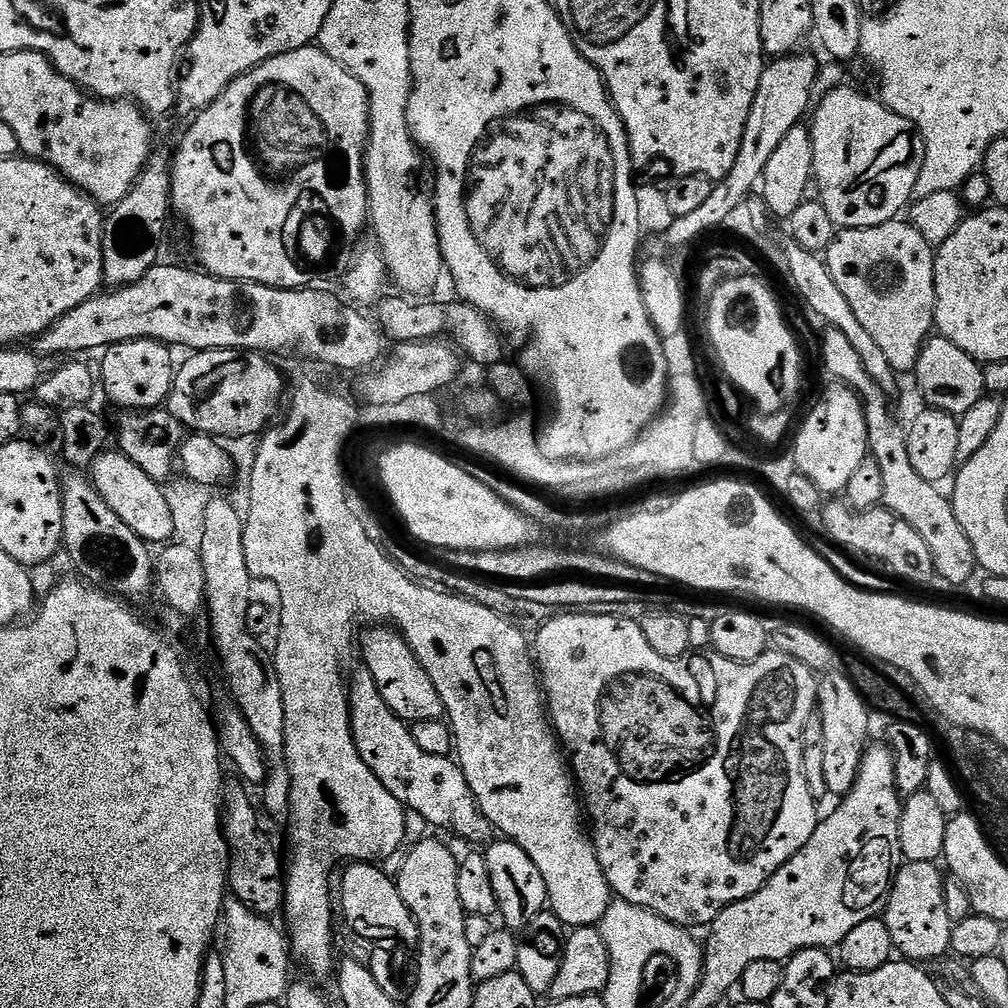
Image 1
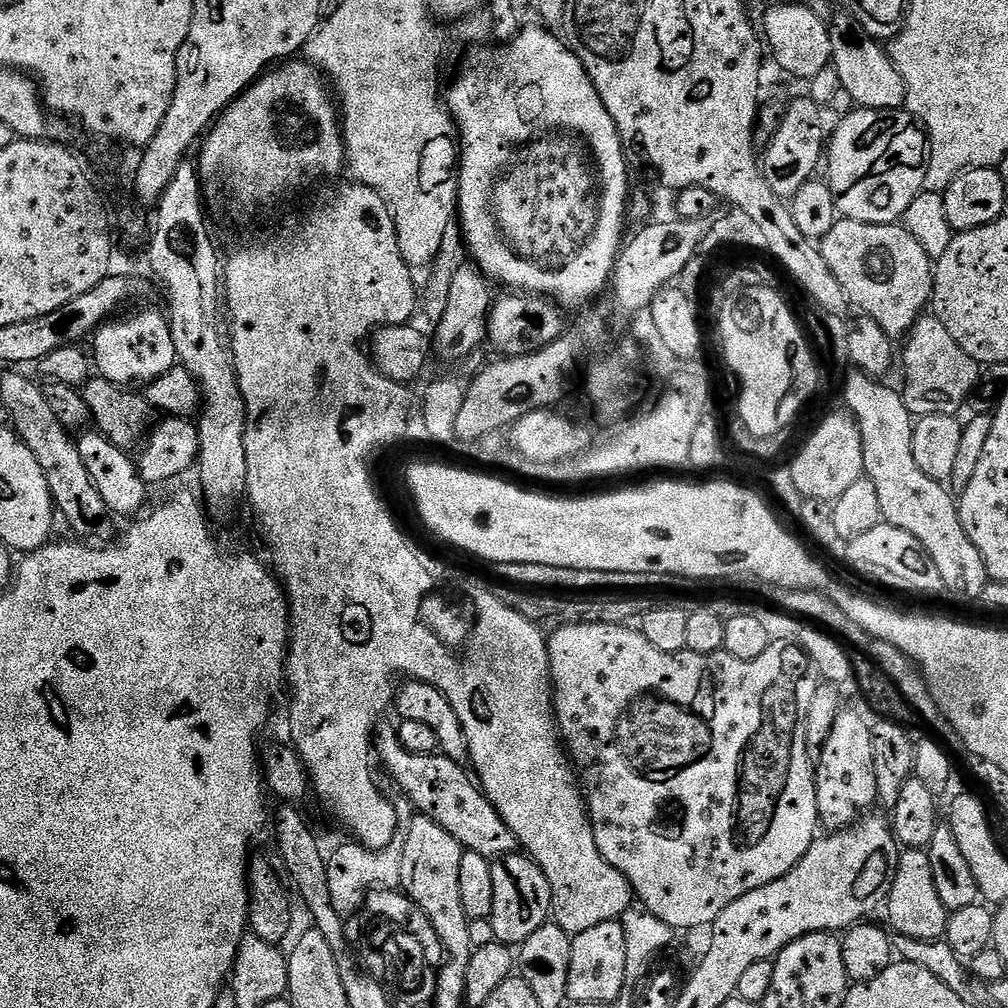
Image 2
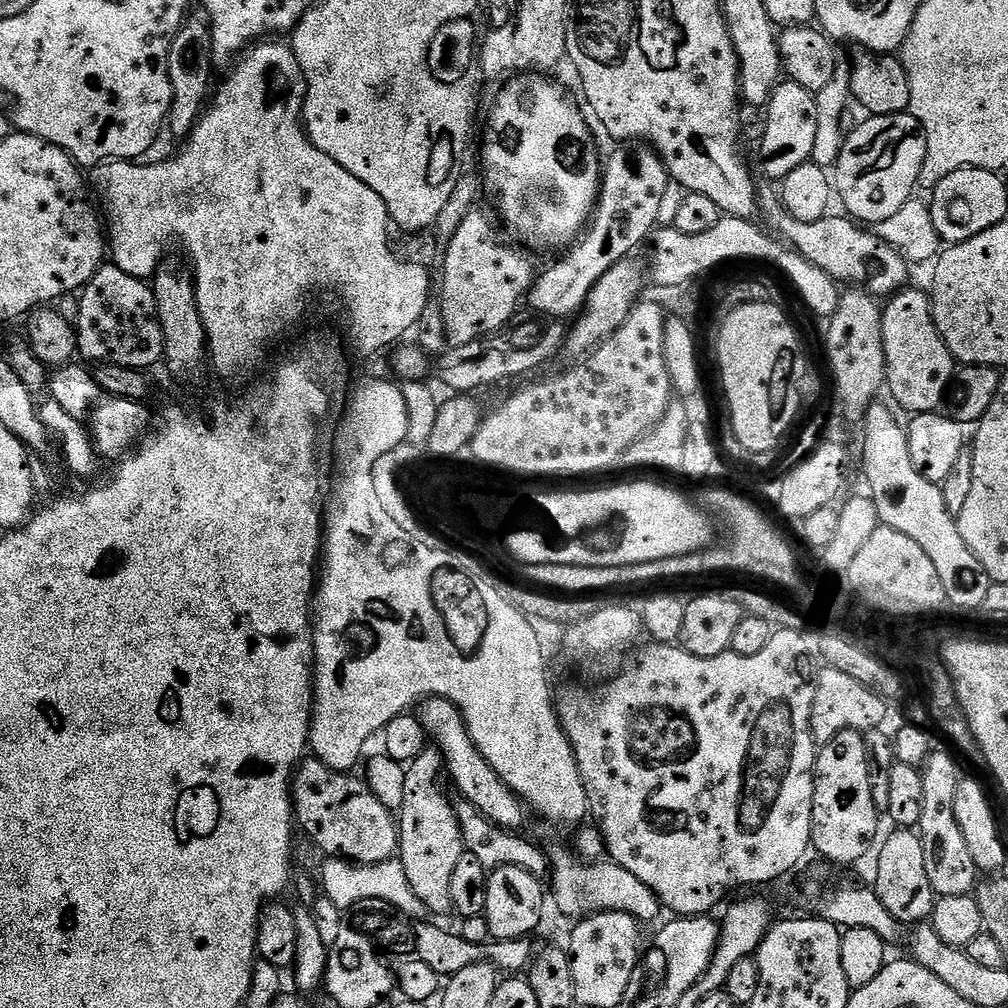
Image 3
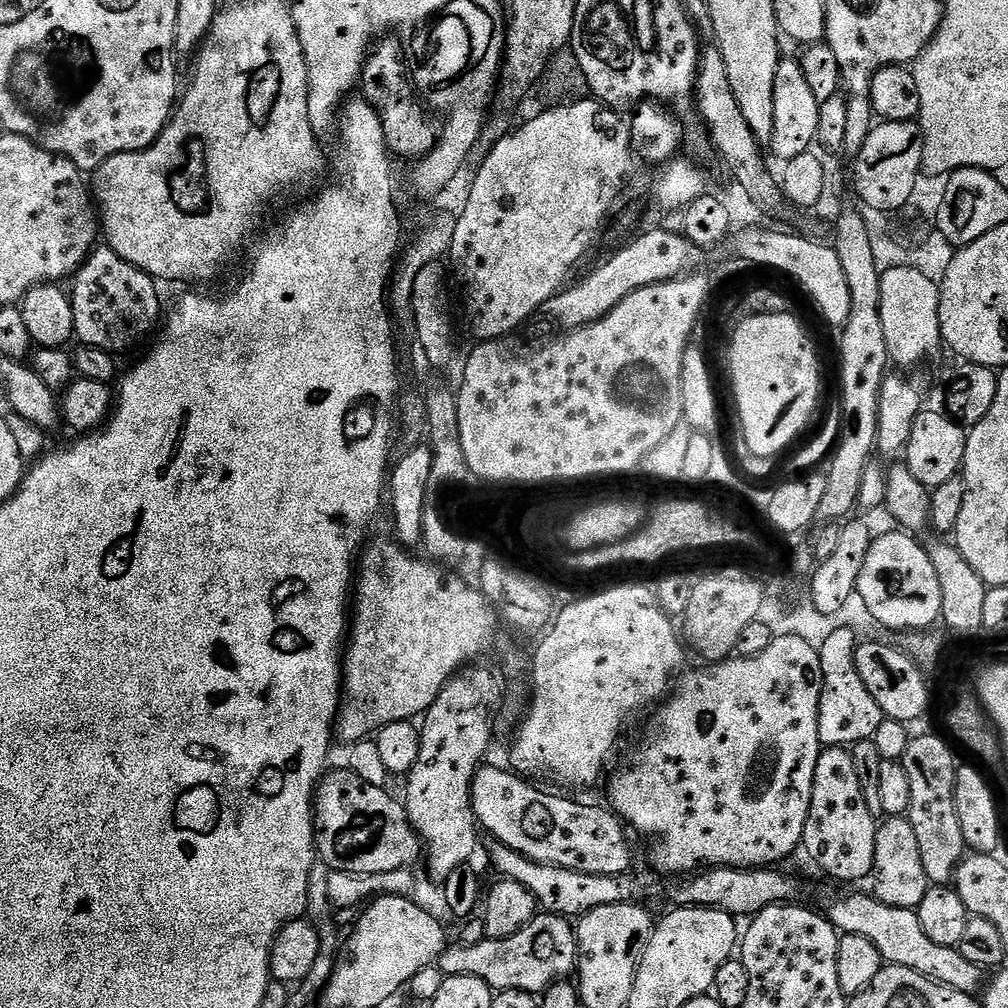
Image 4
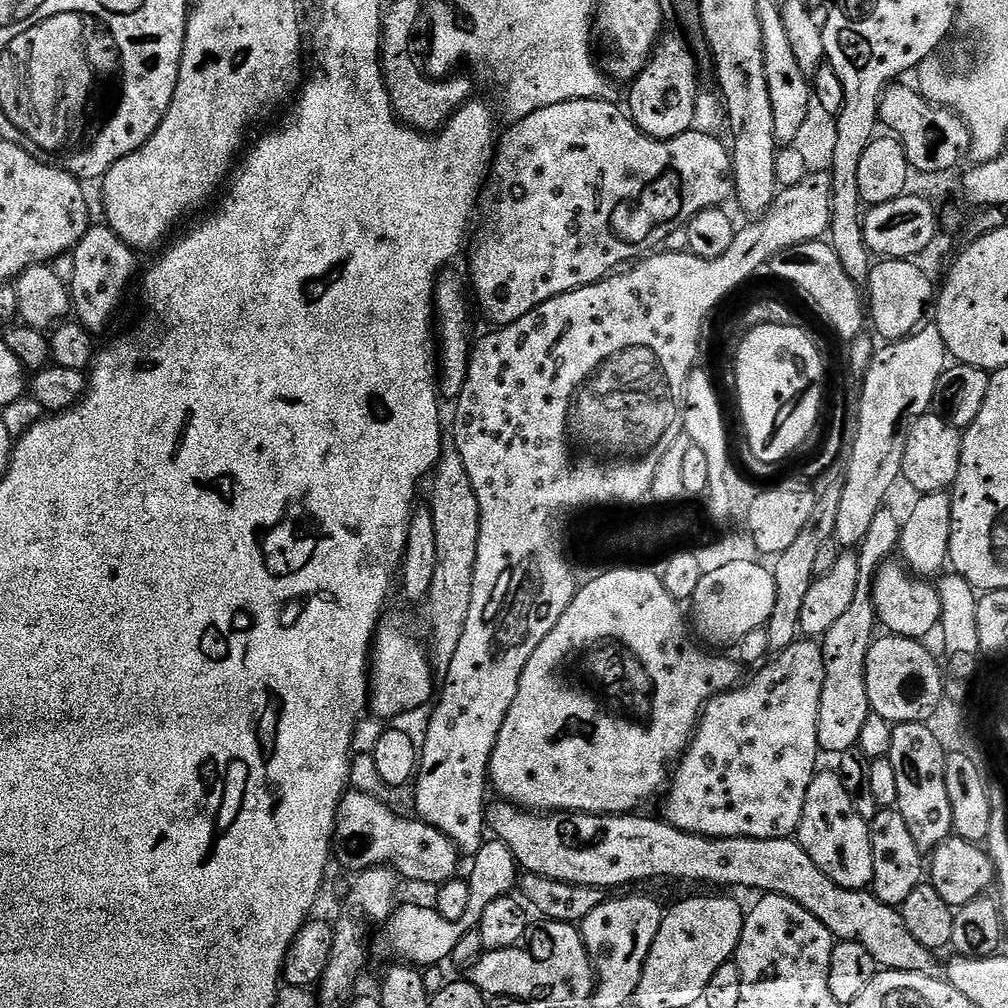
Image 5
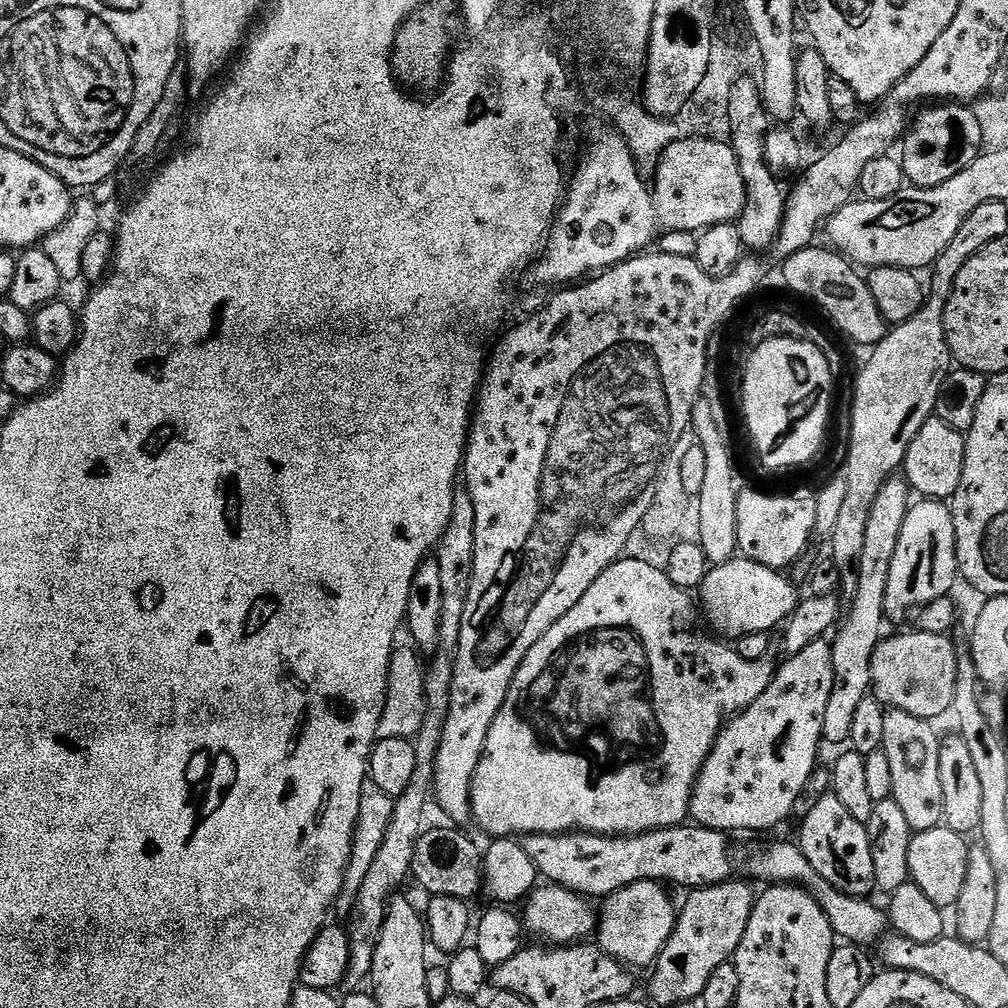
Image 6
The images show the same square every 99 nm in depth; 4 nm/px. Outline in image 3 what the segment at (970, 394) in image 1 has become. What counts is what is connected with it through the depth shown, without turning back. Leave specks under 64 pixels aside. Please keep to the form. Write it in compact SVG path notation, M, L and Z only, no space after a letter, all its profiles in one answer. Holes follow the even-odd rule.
M912 287L895 293L882 308L882 340L888 371L886 388L892 391L893 398L908 414L935 412L949 395L958 371L958 361L946 346L942 334L938 334L929 293Z

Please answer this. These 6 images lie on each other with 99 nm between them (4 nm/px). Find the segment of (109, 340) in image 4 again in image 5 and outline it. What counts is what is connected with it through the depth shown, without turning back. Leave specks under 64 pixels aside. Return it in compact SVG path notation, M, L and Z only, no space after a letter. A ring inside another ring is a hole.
M106 224L91 225L71 253L74 260L74 277L70 284L71 311L86 331L99 334L116 316L128 286L136 274L135 251L122 242Z

